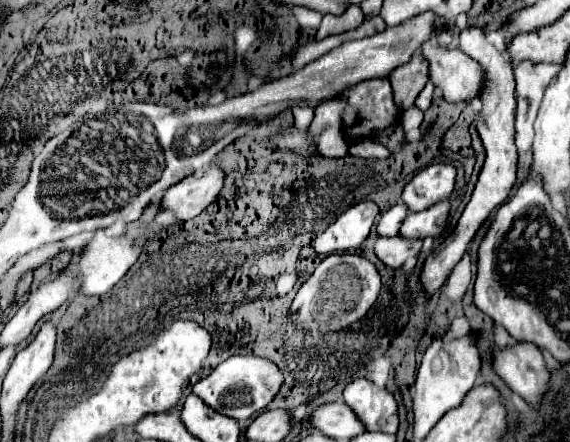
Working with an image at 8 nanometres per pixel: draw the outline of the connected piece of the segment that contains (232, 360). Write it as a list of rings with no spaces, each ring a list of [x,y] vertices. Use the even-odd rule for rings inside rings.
[[[233,355],[213,369],[213,373],[195,383],[193,393],[207,401],[207,405],[227,417],[237,421],[247,421],[253,415],[259,415],[275,399],[283,387],[283,375],[279,367],[263,357],[255,355]]]

